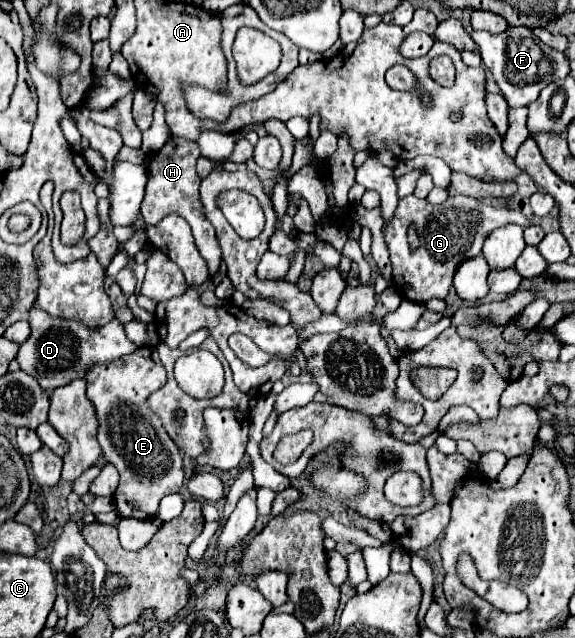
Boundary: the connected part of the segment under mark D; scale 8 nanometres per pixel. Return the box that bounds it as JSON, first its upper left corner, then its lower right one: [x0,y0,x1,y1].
[17,306,137,392]

